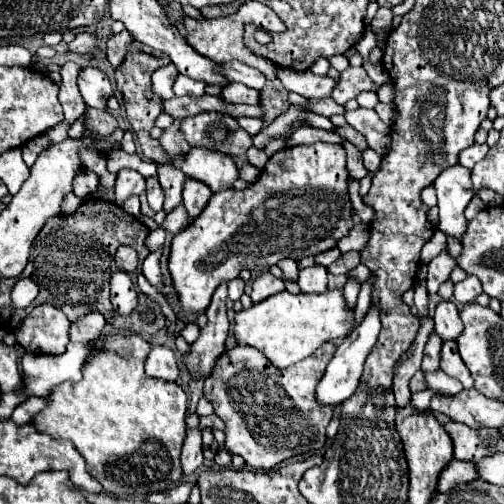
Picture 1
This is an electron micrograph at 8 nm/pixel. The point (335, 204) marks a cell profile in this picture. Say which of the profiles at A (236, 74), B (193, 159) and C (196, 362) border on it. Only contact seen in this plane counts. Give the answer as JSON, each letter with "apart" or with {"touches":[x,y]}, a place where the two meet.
{"A":"apart","B":{"touches":[222,189]},"C":{"touches":[213,294]}}

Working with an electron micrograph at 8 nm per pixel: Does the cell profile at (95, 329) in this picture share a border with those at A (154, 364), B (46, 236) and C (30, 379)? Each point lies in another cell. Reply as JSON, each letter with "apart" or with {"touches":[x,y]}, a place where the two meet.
{"A":"apart","B":{"touches":[90,313]},"C":{"touches":[81,341]}}

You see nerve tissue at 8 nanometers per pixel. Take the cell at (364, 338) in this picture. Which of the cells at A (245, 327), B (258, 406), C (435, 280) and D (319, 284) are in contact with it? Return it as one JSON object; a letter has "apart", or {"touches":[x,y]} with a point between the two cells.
{"A":{"touches":[350,331]},"B":{"touches":[319,382]},"C":"apart","D":"apart"}

